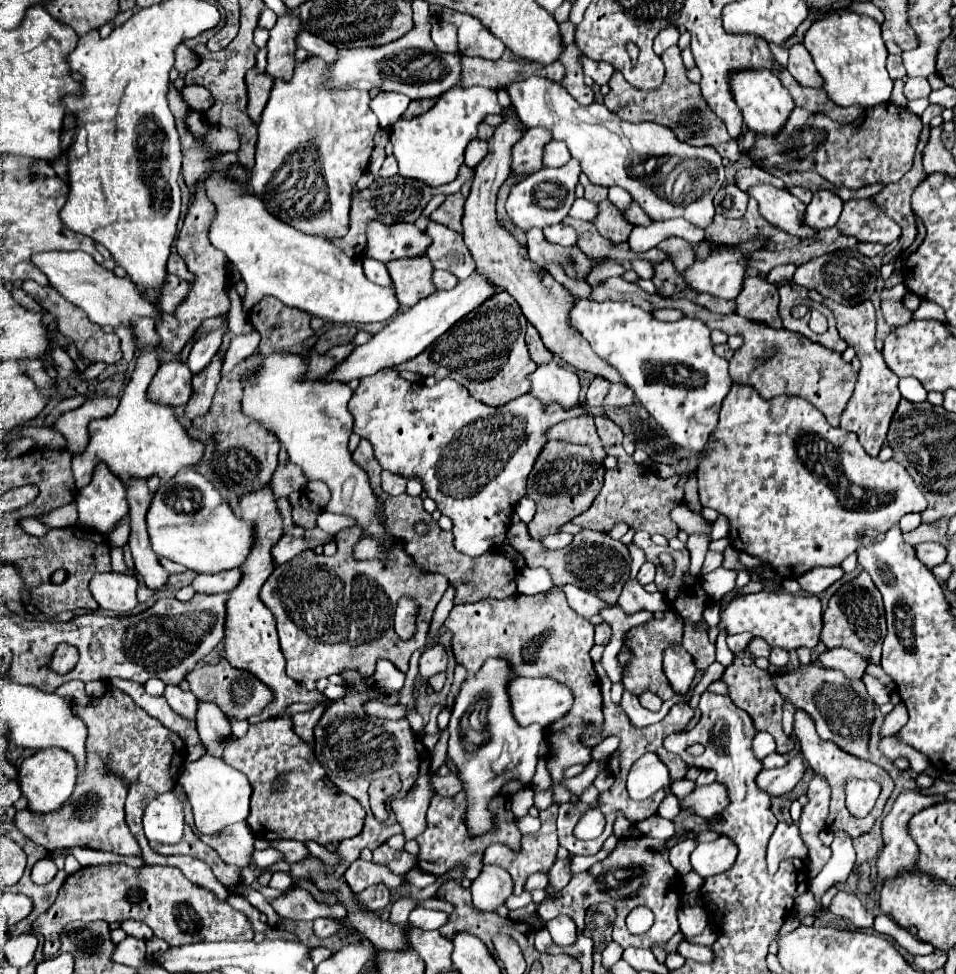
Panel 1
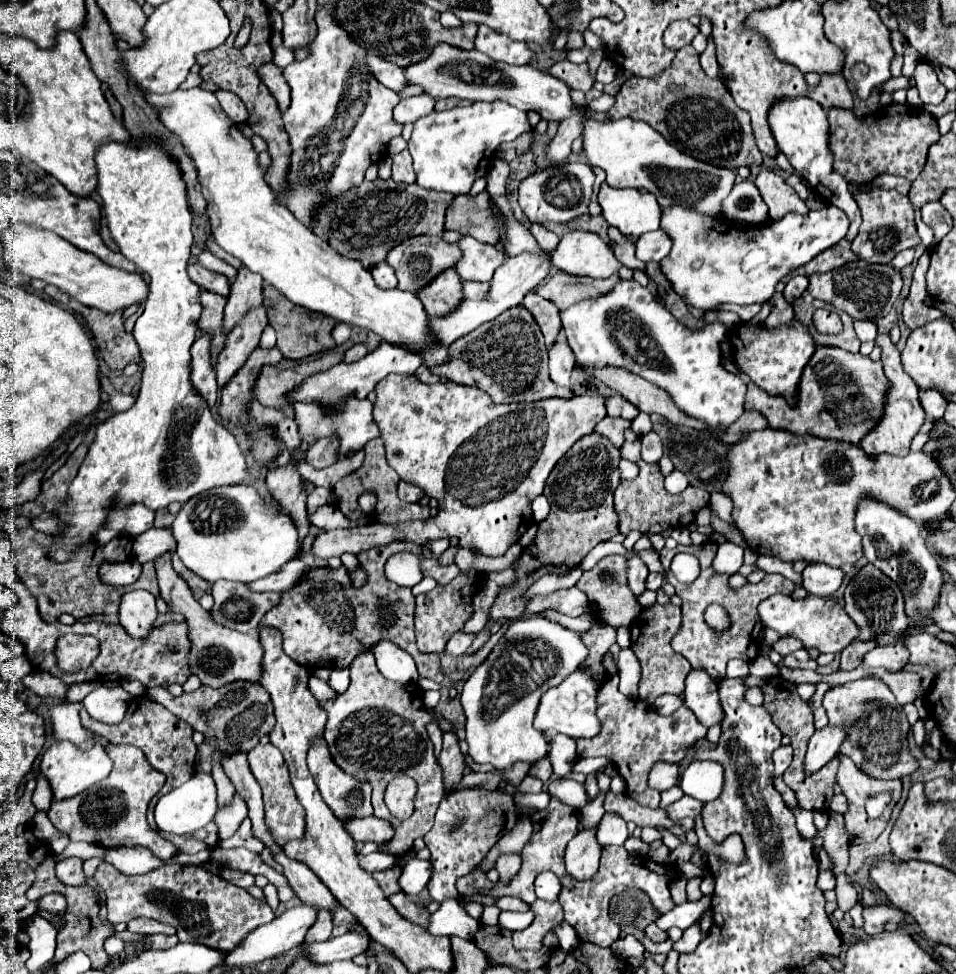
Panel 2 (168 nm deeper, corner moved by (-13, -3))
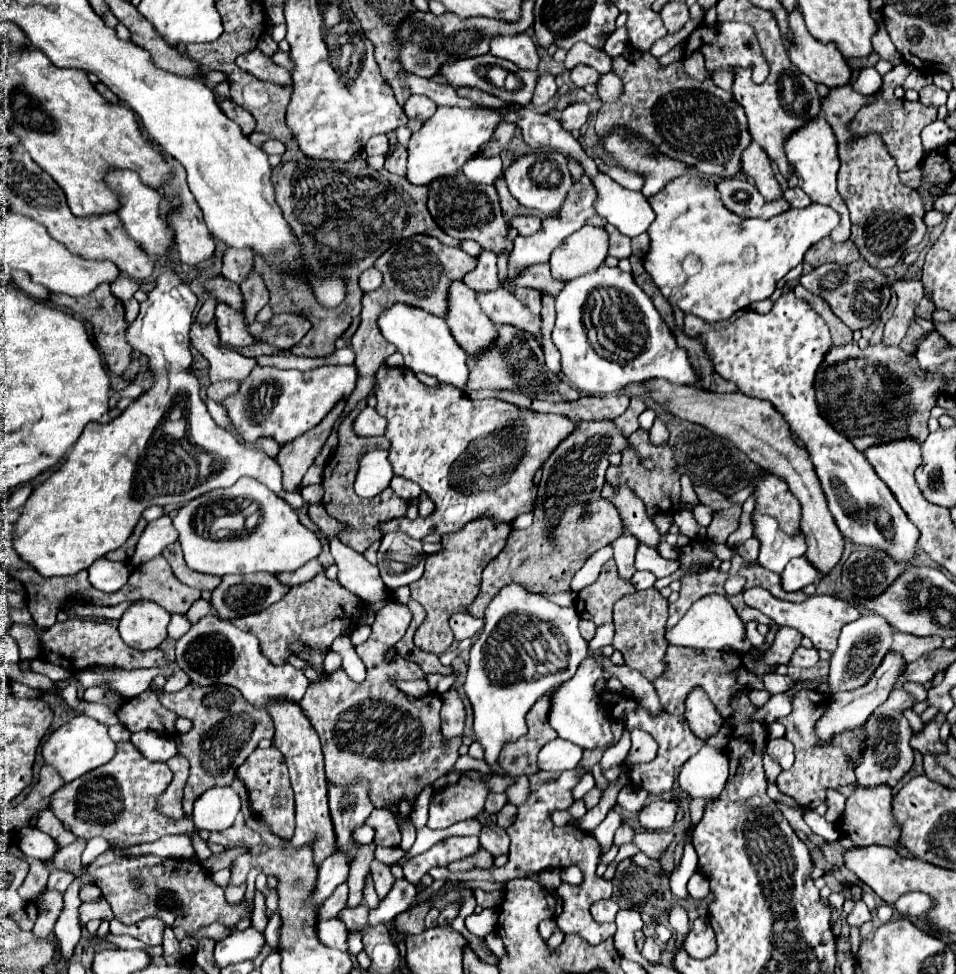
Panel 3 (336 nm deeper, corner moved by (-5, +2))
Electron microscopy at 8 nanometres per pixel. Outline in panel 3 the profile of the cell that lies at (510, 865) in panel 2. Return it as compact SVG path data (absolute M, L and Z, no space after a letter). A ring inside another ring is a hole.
M496 824L484 825L480 832L479 840L482 848L488 850L492 856L508 854L510 838L508 838L506 830L502 830L502 828Z

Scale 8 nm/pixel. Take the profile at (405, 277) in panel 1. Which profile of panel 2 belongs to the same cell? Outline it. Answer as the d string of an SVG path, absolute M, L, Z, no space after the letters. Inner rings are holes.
M446 269L428 285L428 289L420 291L420 301L430 317L444 317L444 313L452 313L460 301L462 295L462 279L454 269Z

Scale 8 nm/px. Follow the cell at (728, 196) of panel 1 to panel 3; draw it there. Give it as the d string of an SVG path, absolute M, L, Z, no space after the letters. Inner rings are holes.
M724 178L718 186L718 192L722 196L722 204L744 218L770 218L784 210L788 210L788 202L766 202L756 186L748 180L738 178Z

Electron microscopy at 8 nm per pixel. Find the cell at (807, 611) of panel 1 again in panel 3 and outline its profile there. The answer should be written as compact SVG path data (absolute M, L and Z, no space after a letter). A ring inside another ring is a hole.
M748 588L748 590L744 590L744 602L748 606L752 606L752 608L758 608L772 622L782 624L782 626L796 628L802 636L806 636L806 638L812 640L814 648L818 648L818 650L824 648L828 652L834 652L836 650L836 644L838 644L838 636L840 636L842 626L860 618L860 612L852 604L842 602L842 600L838 600L834 596L828 596L828 594L814 594L814 596L810 596L808 600L804 600L800 604L792 604L792 602L776 600L764 588Z

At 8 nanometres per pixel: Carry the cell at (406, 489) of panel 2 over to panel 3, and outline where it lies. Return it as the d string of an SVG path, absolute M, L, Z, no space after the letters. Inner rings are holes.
M394 476L392 478L392 484L390 488L402 498L402 500L412 500L412 498L418 498L420 496L420 486L418 484L412 484L410 480L406 478L400 478L400 476Z

